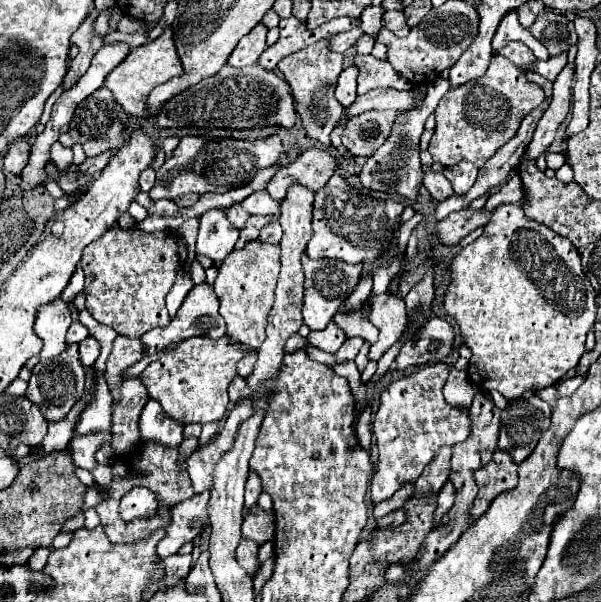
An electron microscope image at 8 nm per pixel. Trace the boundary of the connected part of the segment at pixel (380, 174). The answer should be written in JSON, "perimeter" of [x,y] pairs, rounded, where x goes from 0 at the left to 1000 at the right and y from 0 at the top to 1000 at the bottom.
{"perimeter":[[[727,130],[724,136],[714,140],[714,150],[710,150],[710,163],[707,169],[694,179],[694,183],[681,183],[677,189],[674,186],[664,186],[657,206],[654,206],[654,219],[651,226],[644,229],[641,243],[634,243],[604,276],[601,289],[597,289],[597,299],[607,312],[617,312],[617,316],[634,316],[634,319],[654,319],[654,322],[664,322],[671,329],[681,329],[681,332],[691,332],[694,322],[697,322],[697,309],[704,302],[704,282],[700,282],[700,266],[697,266],[697,226],[707,213],[707,199],[710,193],[727,179],[730,166],[740,159],[740,153],[747,150],[747,133],[744,130]]]}

